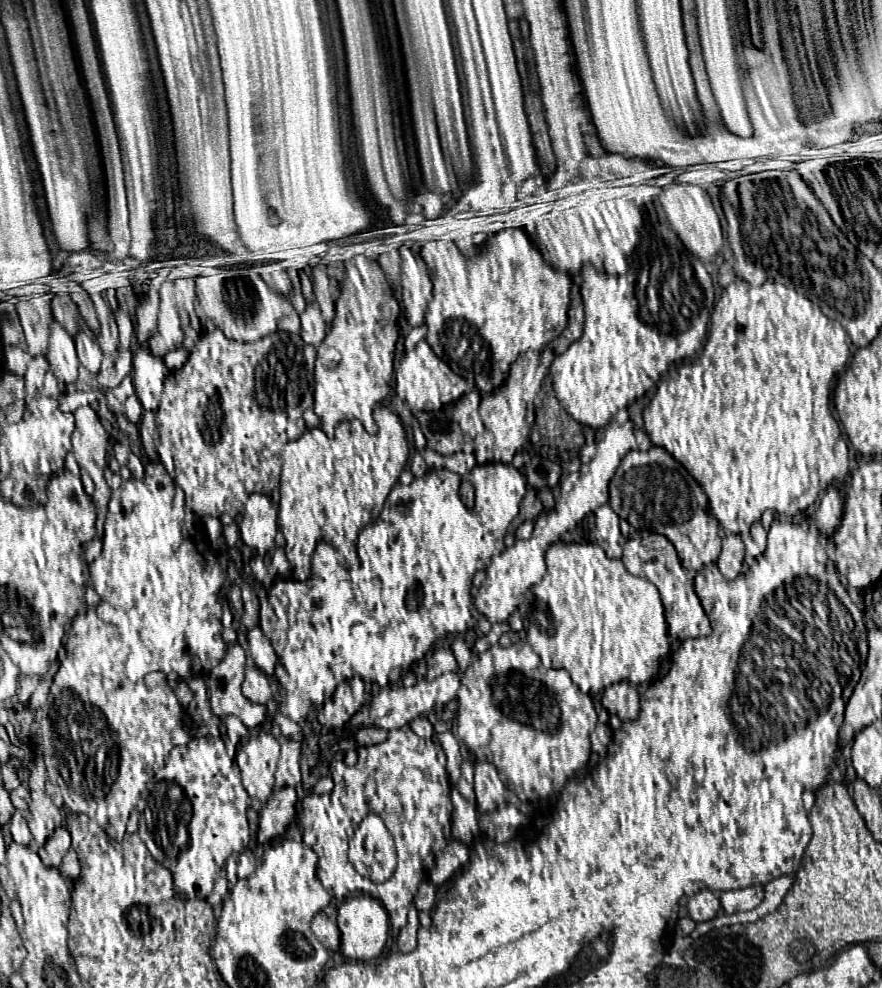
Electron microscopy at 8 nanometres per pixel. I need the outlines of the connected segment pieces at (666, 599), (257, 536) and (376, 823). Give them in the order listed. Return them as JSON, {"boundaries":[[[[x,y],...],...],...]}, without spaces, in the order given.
{"boundaries":[[[[637,531],[625,543],[621,561],[629,573],[651,581],[659,589],[663,605],[665,605],[665,613],[667,613],[669,633],[673,639],[685,641],[685,639],[693,639],[693,637],[707,637],[711,633],[711,623],[695,593],[693,579],[689,577],[687,569],[683,569],[679,555],[675,553],[675,547],[671,545],[671,541],[667,541],[667,537],[663,537],[659,533]]],[[[253,493],[245,505],[245,517],[239,525],[245,545],[267,553],[273,549],[273,537],[277,533],[277,509],[265,493]]],[[[369,813],[349,841],[349,861],[357,867],[357,871],[365,869],[365,875],[371,881],[381,883],[393,875],[395,859],[391,833],[379,815]]]]}

